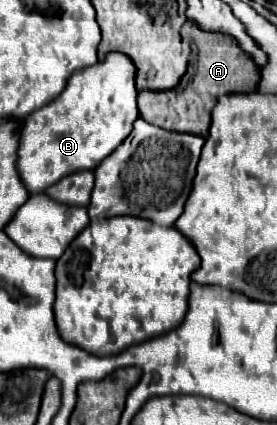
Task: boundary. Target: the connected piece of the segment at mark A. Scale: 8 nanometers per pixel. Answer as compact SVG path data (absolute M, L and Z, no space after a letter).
M186 22L182 26L182 36L190 40L192 46L198 48L198 60L196 60L196 72L192 80L184 88L174 88L166 92L150 92L144 90L138 94L138 110L140 116L158 128L170 130L170 132L186 132L206 138L208 126L210 126L210 112L216 104L216 98L220 94L250 94L256 92L258 86L258 66L238 50L238 44L232 38L226 38L224 34L208 34L204 36L202 30L198 30L192 22Z

